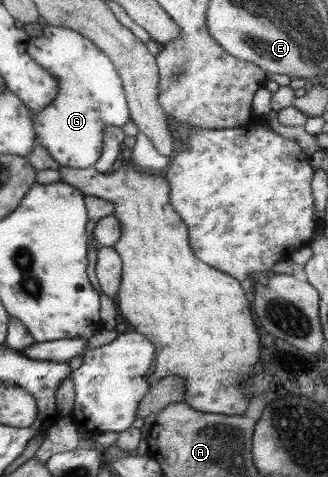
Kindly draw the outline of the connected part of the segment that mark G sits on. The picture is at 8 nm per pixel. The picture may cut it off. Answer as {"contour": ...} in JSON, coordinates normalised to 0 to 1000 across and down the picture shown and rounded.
{"contour":[[[128,55],[128,73],[98,78],[82,88],[79,113],[116,136],[146,149],[171,168],[180,182],[159,216],[128,231],[88,231],[110,300],[128,304],[140,319],[186,348],[207,352],[268,352],[311,323],[311,273],[317,264],[366,268],[390,256],[396,237],[387,224],[369,168],[335,132],[332,122],[293,101],[256,73],[195,57]]]}

